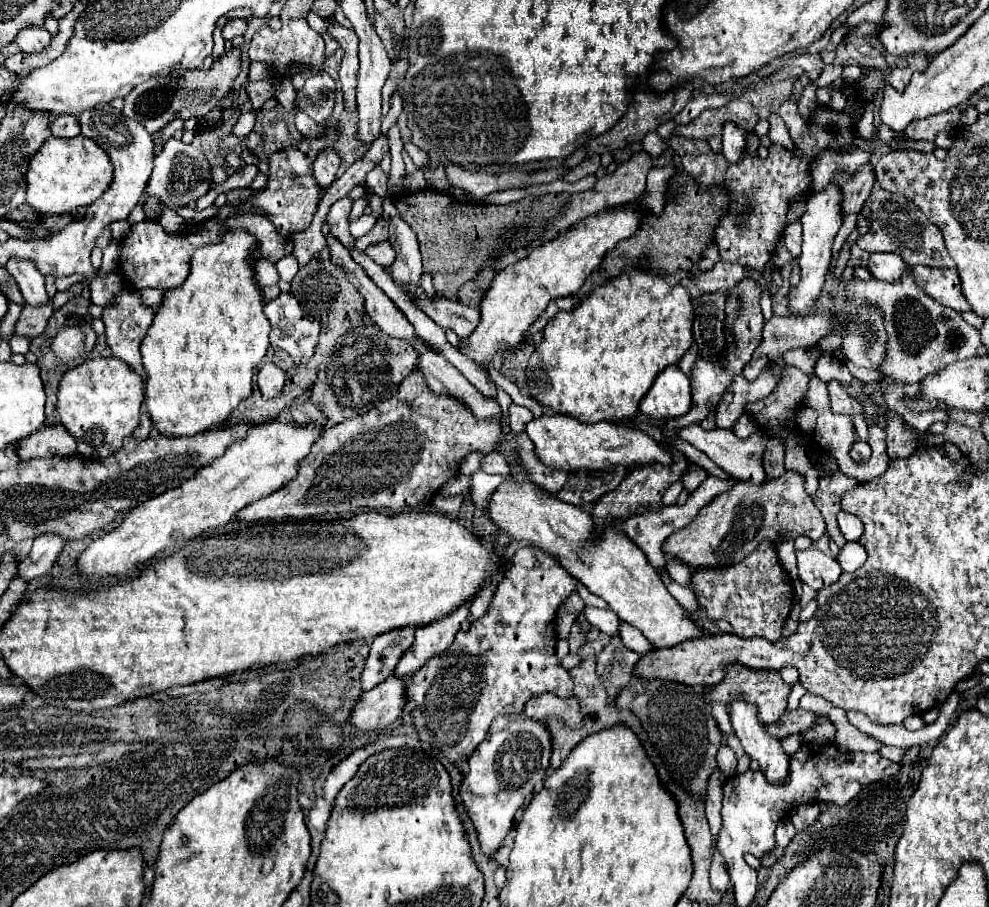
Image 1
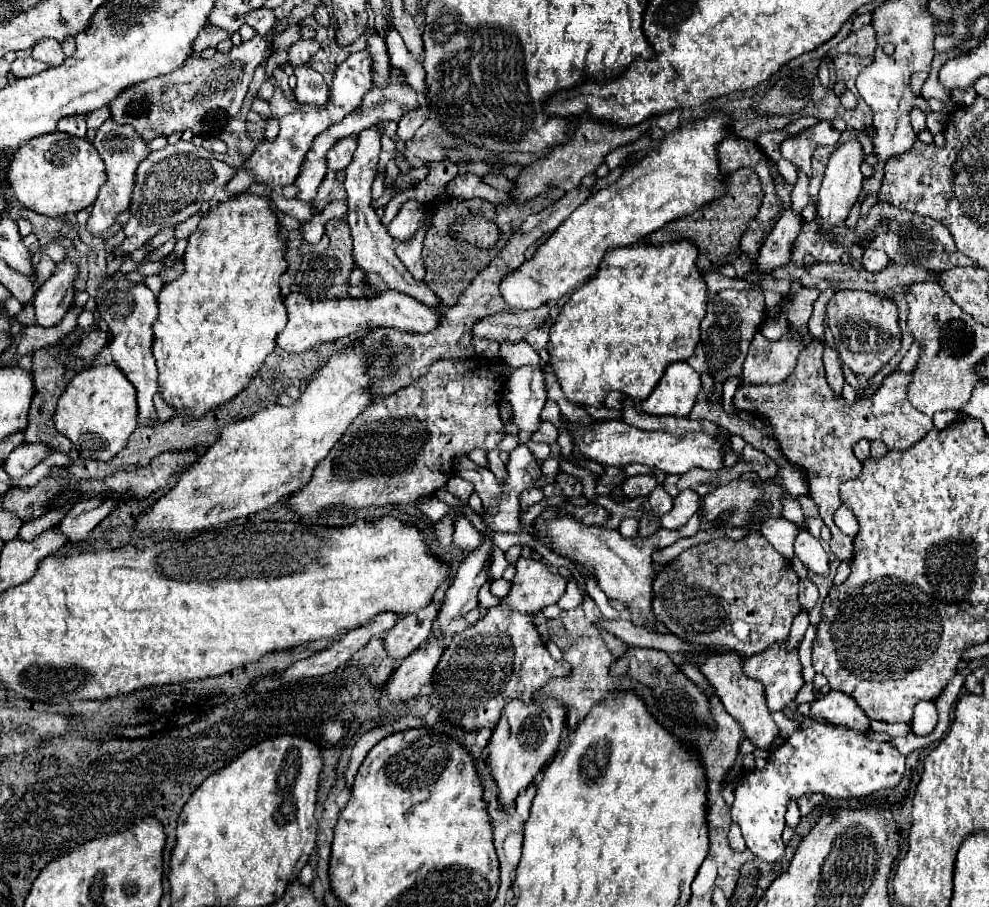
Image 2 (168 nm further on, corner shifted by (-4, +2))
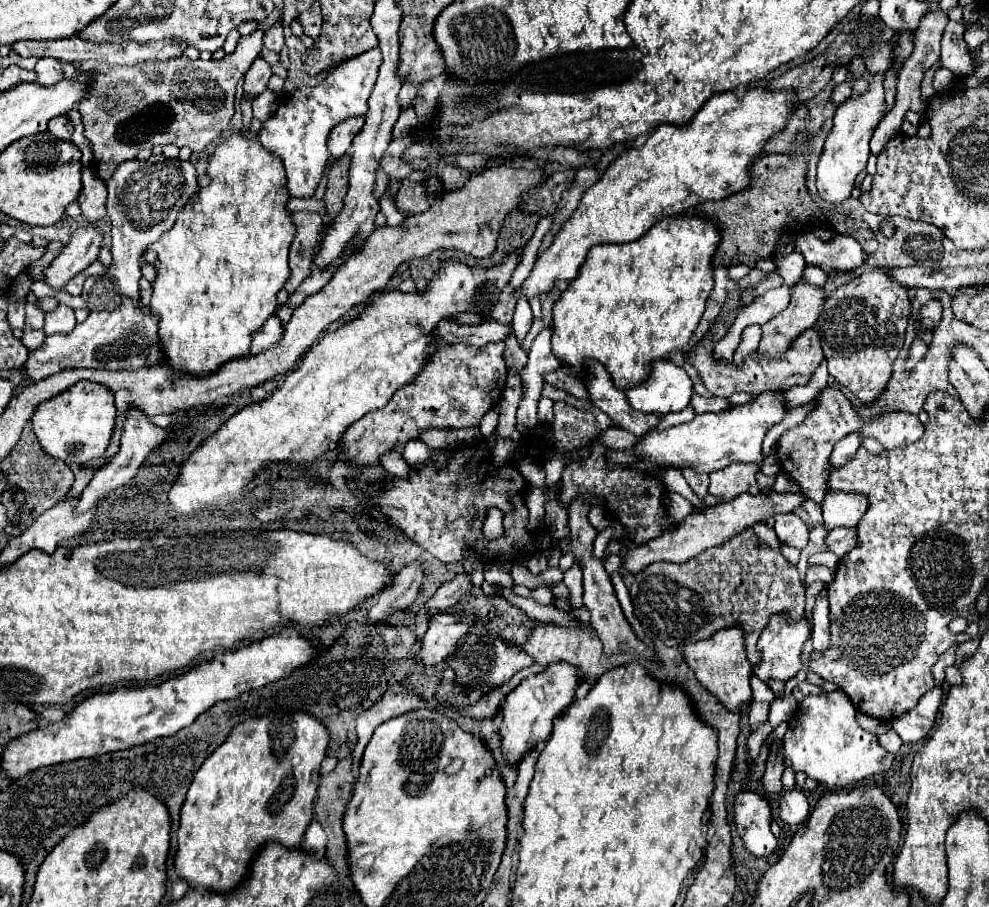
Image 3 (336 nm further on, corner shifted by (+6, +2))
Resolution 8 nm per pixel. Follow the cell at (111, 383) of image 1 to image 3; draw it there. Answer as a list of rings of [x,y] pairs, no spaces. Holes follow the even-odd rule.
[[[80,381],[68,391],[40,403],[32,417],[32,431],[46,455],[64,461],[66,465],[84,465],[86,461],[104,455],[112,437],[116,413],[108,387],[100,387],[100,383],[92,381]]]

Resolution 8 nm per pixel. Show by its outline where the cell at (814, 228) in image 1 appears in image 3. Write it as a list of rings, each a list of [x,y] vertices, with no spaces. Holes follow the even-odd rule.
[[[876,73],[872,77],[872,83],[866,93],[852,95],[846,99],[834,115],[832,131],[824,143],[824,153],[818,163],[818,195],[828,203],[842,203],[850,197],[850,191],[854,187],[854,181],[860,171],[866,169],[866,161],[870,155],[870,139],[882,117],[886,115],[884,105],[884,73]]]

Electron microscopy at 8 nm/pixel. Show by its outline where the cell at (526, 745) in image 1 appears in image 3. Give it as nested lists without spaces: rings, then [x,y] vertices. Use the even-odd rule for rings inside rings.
[[[566,661],[548,663],[548,667],[542,673],[522,679],[522,683],[506,697],[506,703],[502,705],[502,721],[498,723],[498,731],[502,735],[502,751],[510,763],[520,761],[530,749],[534,749],[542,739],[546,739],[552,733],[552,721],[574,701],[578,681],[578,667]]]

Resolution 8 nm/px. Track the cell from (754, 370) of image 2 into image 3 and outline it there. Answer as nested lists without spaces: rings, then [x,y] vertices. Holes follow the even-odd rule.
[[[804,279],[798,281],[790,293],[790,305],[762,327],[762,341],[758,351],[772,357],[784,355],[790,343],[804,329],[810,329],[816,323],[824,307],[824,297],[824,287],[806,283]]]

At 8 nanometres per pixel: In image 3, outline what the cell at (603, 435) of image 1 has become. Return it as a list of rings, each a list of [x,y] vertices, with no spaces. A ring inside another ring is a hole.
[[[776,391],[762,393],[746,405],[736,405],[724,413],[700,413],[690,423],[674,425],[666,431],[652,431],[636,445],[636,453],[660,467],[692,467],[700,473],[712,473],[730,463],[762,463],[762,439],[768,429],[784,419],[788,405]]]

